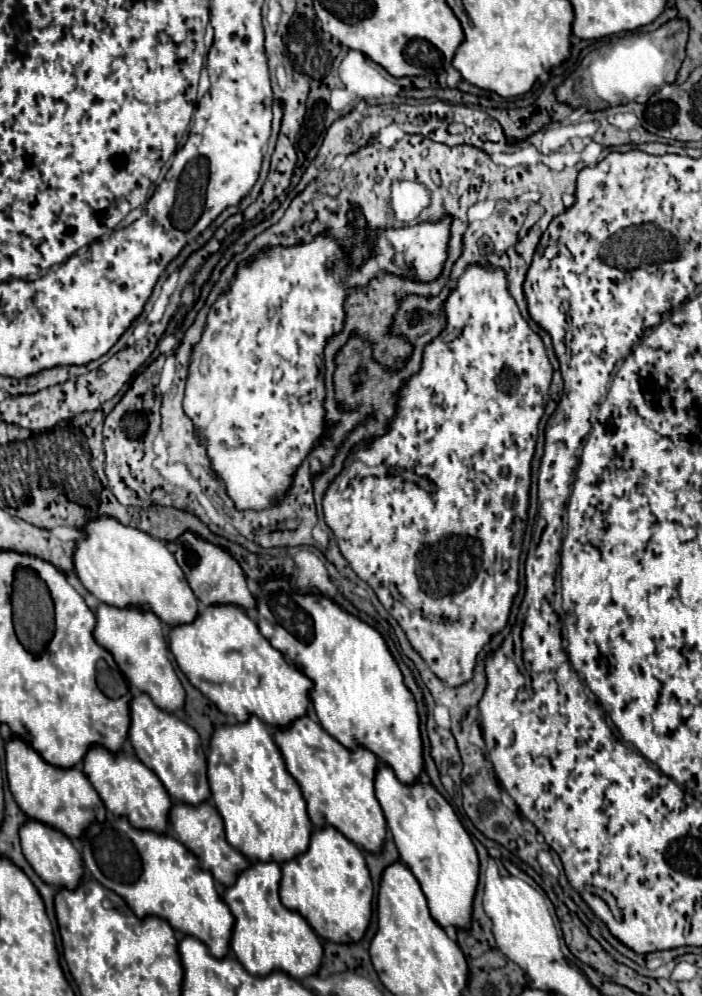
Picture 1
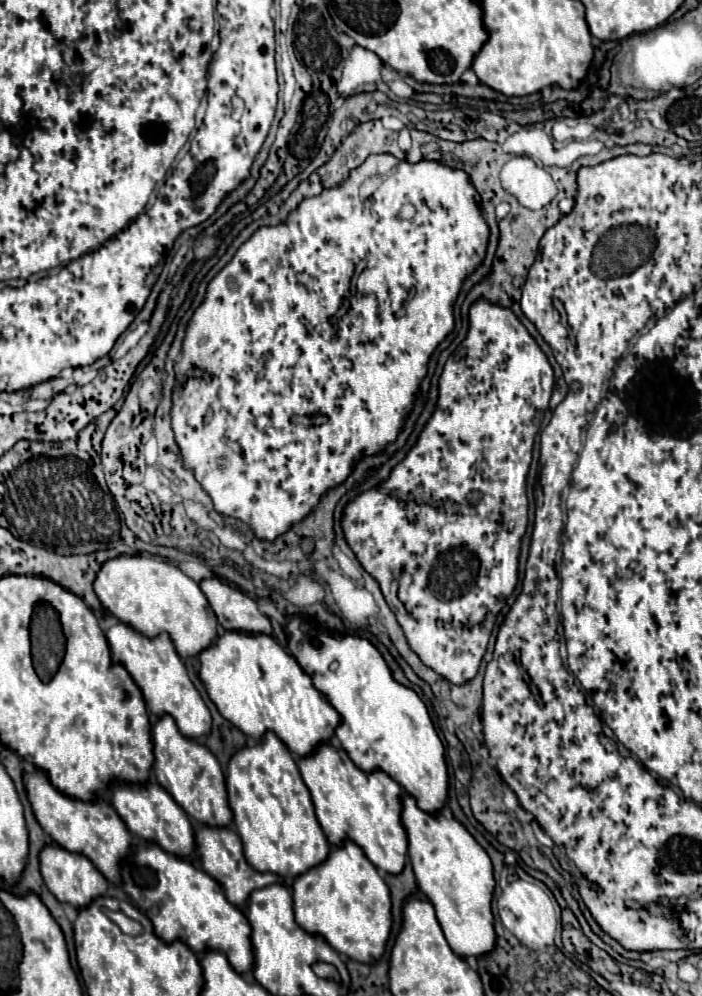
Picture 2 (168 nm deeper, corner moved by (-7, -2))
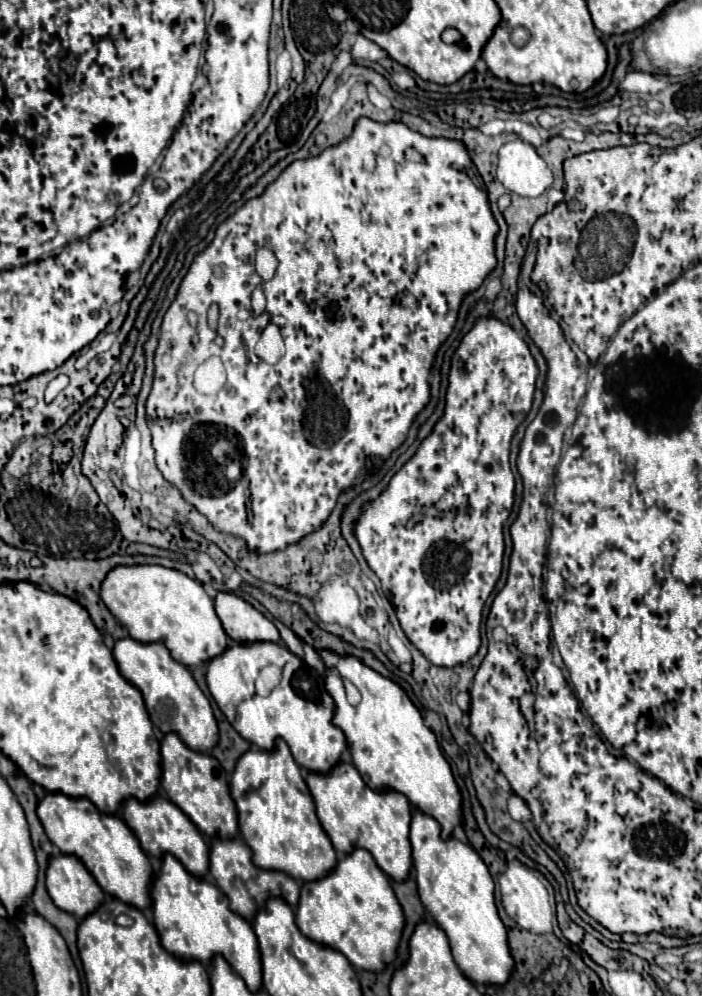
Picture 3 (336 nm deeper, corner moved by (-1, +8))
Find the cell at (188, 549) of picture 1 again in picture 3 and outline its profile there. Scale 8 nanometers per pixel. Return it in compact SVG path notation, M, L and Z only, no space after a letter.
M217 592L215 612L227 636L235 642L257 642L257 640L279 642L281 640L271 620L267 620L249 602L245 602L243 598L231 592Z

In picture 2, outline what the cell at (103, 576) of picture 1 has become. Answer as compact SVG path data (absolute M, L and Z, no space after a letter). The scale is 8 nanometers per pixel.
M121 556L103 564L95 580L95 594L101 604L123 624L155 638L167 632L181 658L197 656L217 640L217 616L211 610L199 584L171 562L157 562L145 556Z

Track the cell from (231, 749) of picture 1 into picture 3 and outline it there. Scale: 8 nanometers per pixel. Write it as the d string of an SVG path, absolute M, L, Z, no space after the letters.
M277 738L273 750L247 750L235 764L229 788L237 806L239 832L253 850L255 866L283 870L295 880L323 878L323 874L335 866L335 848L319 826L303 772L293 760L285 740Z

